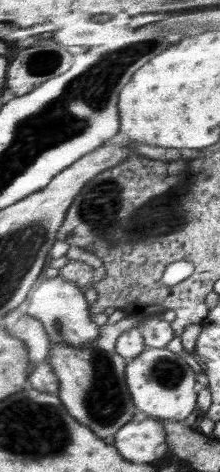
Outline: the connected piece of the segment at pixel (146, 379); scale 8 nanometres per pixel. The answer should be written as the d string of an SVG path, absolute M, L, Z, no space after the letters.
M145 347L137 357L127 361L125 383L137 411L143 416L178 422L187 419L197 407L196 373L181 354L166 347Z

